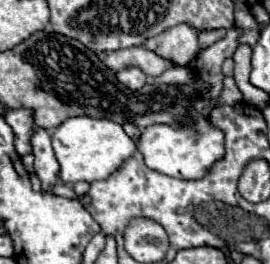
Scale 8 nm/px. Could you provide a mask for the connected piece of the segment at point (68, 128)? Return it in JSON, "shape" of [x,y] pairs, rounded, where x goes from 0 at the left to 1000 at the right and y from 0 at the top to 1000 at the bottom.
{"shape":[[[263,443],[233,458],[196,504],[196,564],[204,595],[226,625],[226,686],[285,693],[285,686],[367,686],[419,663],[500,572],[500,534],[456,496],[456,473],[411,466],[404,451],[344,451],[344,443]]]}

